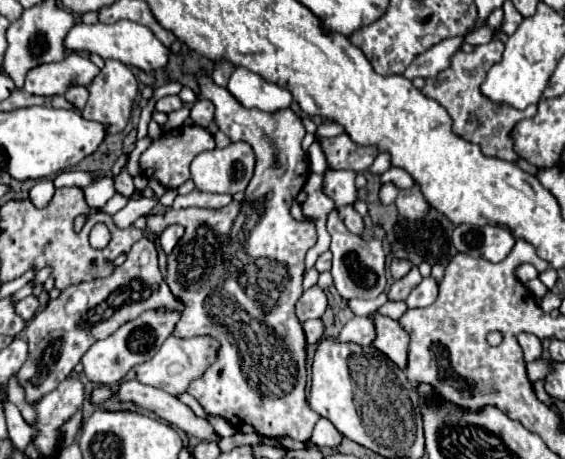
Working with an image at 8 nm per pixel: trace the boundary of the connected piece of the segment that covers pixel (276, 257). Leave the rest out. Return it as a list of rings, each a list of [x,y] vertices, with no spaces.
[[[199,79],[201,93],[199,97],[213,101],[215,105],[215,123],[229,137],[231,142],[243,139],[249,143],[257,155],[255,175],[245,191],[245,201],[233,201],[223,209],[167,209],[163,215],[149,215],[149,225],[167,225],[179,223],[185,227],[185,235],[179,239],[177,247],[169,255],[167,283],[173,295],[179,295],[183,301],[181,319],[175,325],[173,335],[179,339],[191,339],[199,335],[211,335],[219,339],[219,359],[199,377],[191,381],[187,389],[193,395],[207,415],[217,415],[227,419],[237,431],[253,427],[261,437],[281,439],[291,437],[295,441],[307,443],[319,415],[309,409],[305,399],[307,383],[307,339],[303,335],[303,325],[295,315],[295,303],[303,295],[303,277],[305,277],[305,253],[317,243],[317,233],[313,223],[295,221],[289,213],[295,195],[303,189],[309,169],[309,157],[301,149],[305,137],[303,121],[291,109],[281,109],[277,113],[263,113],[259,109],[243,107],[227,89],[217,87],[213,79]]]

